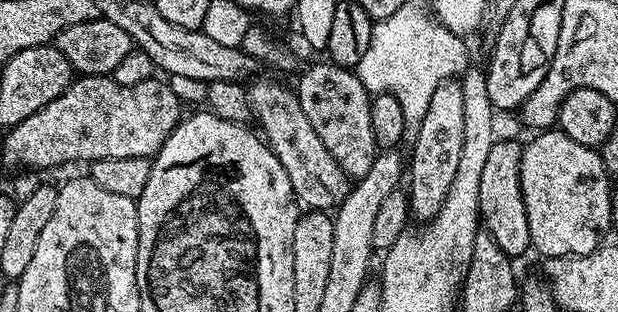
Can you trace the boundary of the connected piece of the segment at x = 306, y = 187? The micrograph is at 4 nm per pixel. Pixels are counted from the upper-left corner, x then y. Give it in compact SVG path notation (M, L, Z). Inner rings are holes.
M260 79L257 83L254 82L249 82L246 87L248 104L252 110L252 119L254 123L257 123L255 126L262 132L264 142L278 157L278 161L282 161L282 169L286 169L286 177L290 177L292 194L296 196L303 206L305 203L305 208L313 211L328 213L339 207L340 202L349 193L350 177L334 161L334 157L330 157L330 149L326 149L326 145L322 145L322 140L318 138L318 133L314 133L306 113L302 113L302 105L298 101L295 90L291 86L283 87L282 84L275 83L272 79Z

